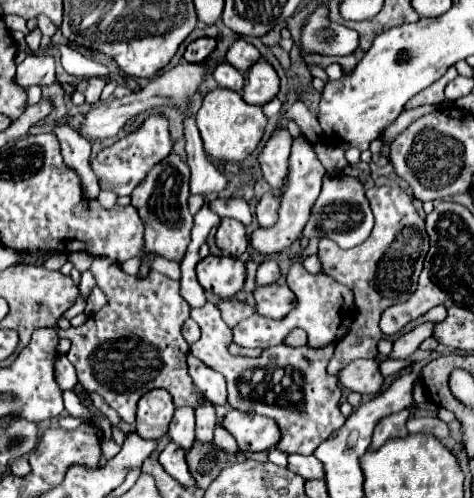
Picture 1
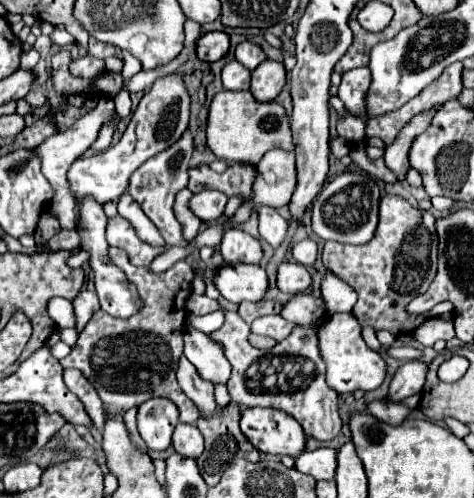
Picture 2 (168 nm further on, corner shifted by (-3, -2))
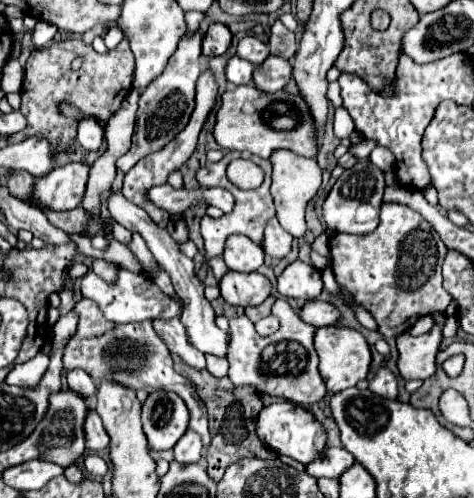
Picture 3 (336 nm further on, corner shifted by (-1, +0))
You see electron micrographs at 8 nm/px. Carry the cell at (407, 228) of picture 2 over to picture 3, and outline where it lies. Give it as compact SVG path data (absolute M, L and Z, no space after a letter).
M383 204L381 222L369 236L335 234L329 240L329 250L335 280L371 312L385 338L407 332L417 318L445 310L451 302L441 276L447 246L433 226L409 206Z

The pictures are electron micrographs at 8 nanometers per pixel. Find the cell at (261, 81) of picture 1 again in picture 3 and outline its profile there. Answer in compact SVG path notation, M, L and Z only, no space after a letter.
M269 56L263 64L255 66L253 82L263 92L277 92L283 90L285 84L291 80L291 64L281 56Z

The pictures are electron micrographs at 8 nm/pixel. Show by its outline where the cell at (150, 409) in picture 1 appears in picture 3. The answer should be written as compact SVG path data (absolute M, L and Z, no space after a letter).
M153 392L143 404L143 432L151 450L171 450L185 434L189 410L175 392Z

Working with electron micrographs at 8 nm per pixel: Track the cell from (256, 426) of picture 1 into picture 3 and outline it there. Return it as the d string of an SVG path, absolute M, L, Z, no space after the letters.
M279 402L265 406L257 418L257 434L261 442L267 444L267 448L275 450L277 454L289 456L301 464L317 460L321 452L325 452L325 442L327 442L325 426L307 408L301 408L299 404L293 402Z

